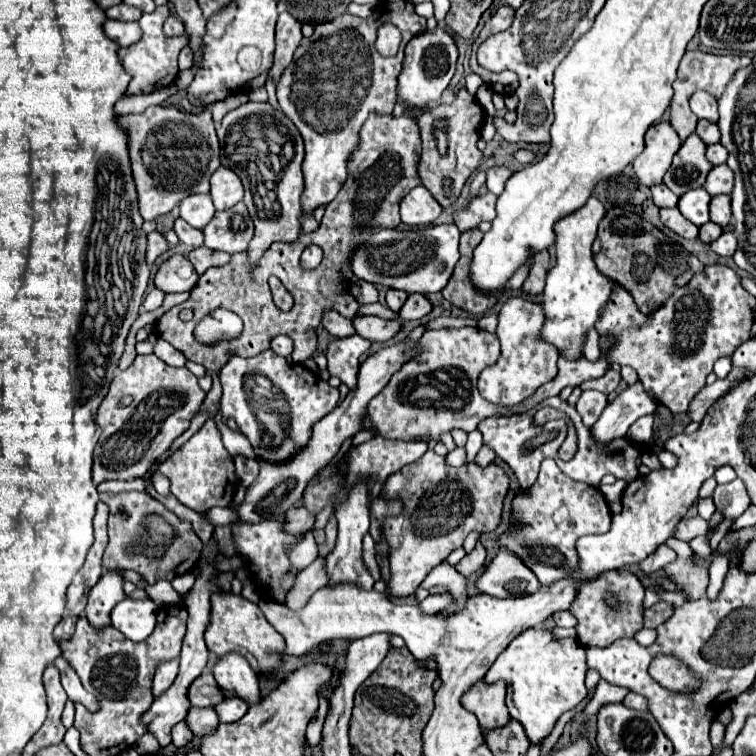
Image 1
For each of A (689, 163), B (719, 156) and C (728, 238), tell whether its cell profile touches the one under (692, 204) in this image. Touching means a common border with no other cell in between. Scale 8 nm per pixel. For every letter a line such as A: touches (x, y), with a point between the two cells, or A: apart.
A: touches (690, 189)
B: apart
C: apart

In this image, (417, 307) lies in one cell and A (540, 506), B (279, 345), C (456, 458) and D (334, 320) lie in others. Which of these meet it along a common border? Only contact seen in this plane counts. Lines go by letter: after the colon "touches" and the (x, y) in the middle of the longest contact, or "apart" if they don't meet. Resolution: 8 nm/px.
A: apart
B: apart
C: apart
D: apart

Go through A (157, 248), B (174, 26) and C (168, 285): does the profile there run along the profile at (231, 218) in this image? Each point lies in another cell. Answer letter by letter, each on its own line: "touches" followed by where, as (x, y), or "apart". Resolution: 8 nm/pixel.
A: apart
B: apart
C: apart

